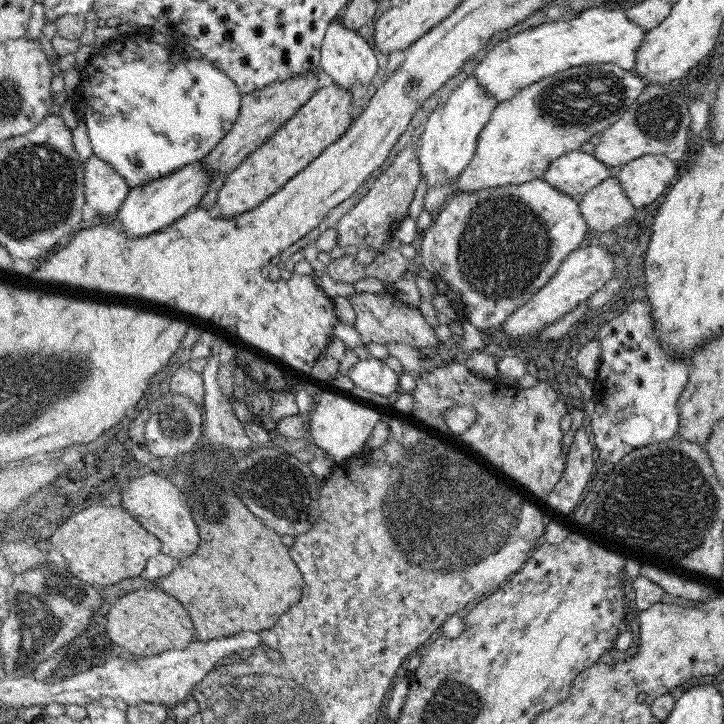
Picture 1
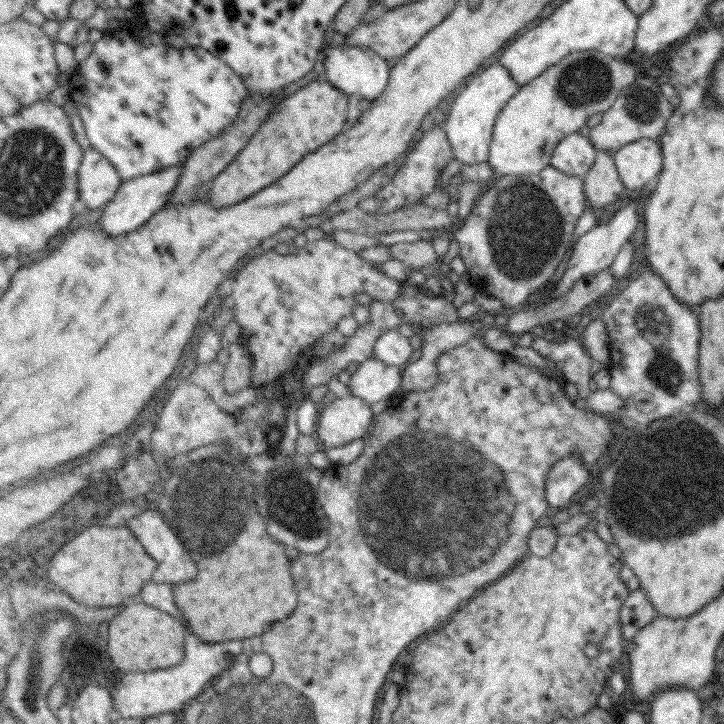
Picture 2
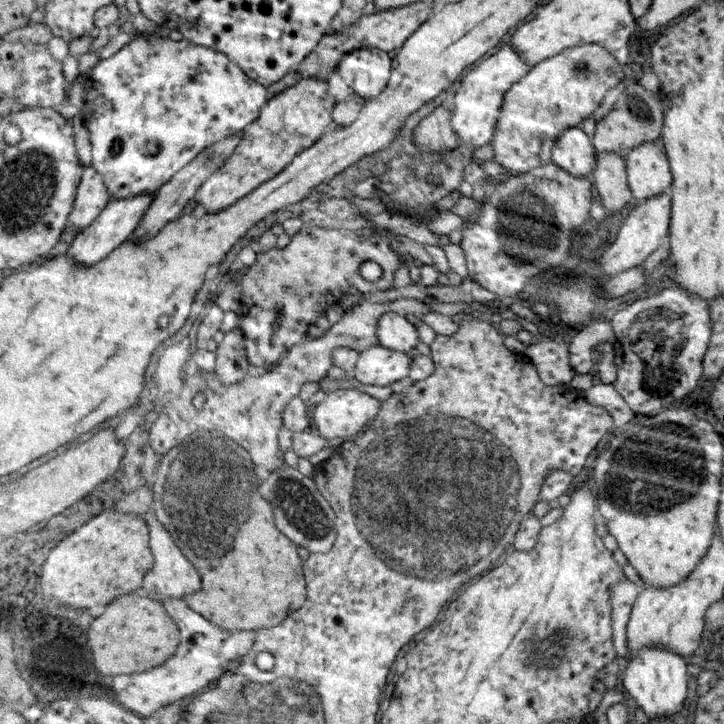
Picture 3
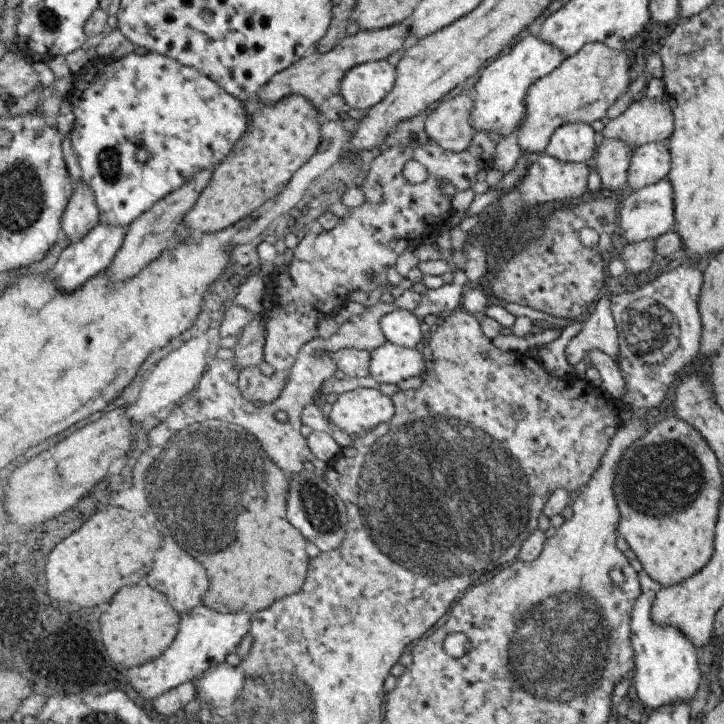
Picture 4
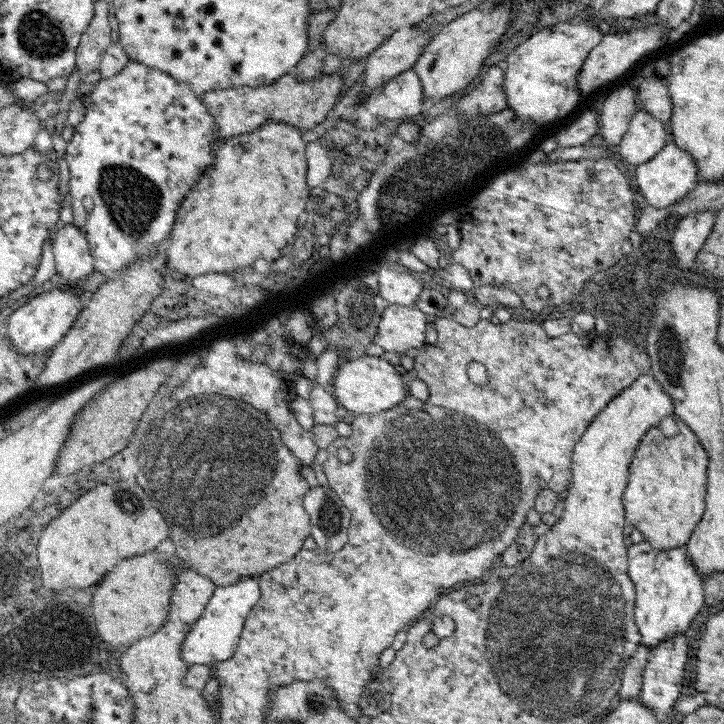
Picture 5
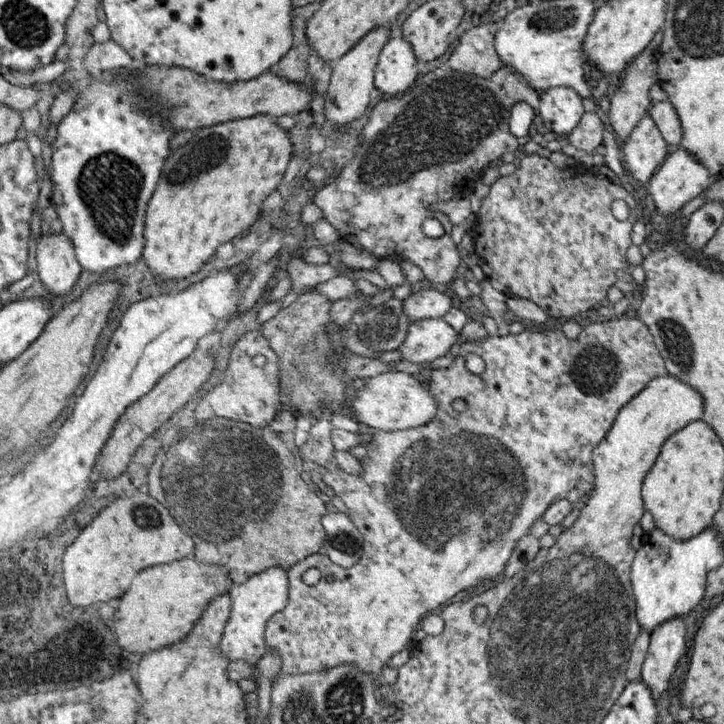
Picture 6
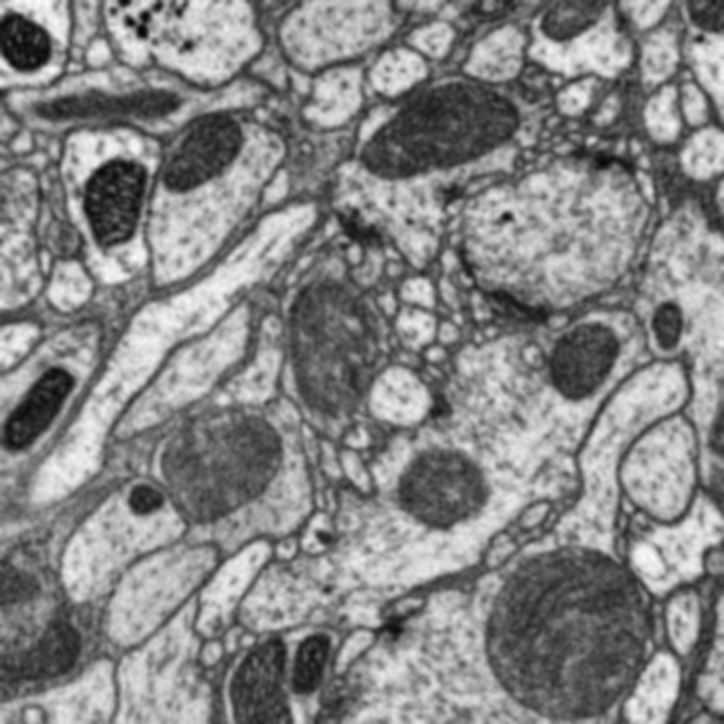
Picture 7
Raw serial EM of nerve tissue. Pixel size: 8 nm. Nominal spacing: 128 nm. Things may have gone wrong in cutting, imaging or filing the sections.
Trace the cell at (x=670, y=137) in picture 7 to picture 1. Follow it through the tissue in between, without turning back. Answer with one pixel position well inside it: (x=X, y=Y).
(x=647, y=179)

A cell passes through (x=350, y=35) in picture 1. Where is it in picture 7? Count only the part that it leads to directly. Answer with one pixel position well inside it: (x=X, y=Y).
(x=401, y=70)

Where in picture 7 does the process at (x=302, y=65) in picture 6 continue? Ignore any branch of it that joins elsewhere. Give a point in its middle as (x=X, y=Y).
(x=272, y=67)

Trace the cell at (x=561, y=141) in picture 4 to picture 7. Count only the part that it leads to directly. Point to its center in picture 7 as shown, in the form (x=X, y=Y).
(x=576, y=100)

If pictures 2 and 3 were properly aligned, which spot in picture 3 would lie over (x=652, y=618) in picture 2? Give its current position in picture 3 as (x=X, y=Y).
(x=639, y=606)

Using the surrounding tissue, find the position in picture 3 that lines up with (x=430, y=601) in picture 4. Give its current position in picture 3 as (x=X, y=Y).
(x=421, y=604)

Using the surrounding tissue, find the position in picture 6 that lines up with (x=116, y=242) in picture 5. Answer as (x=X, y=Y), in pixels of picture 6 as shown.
(x=102, y=233)

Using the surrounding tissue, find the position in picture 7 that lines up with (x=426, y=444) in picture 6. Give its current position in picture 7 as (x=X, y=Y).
(x=417, y=443)

